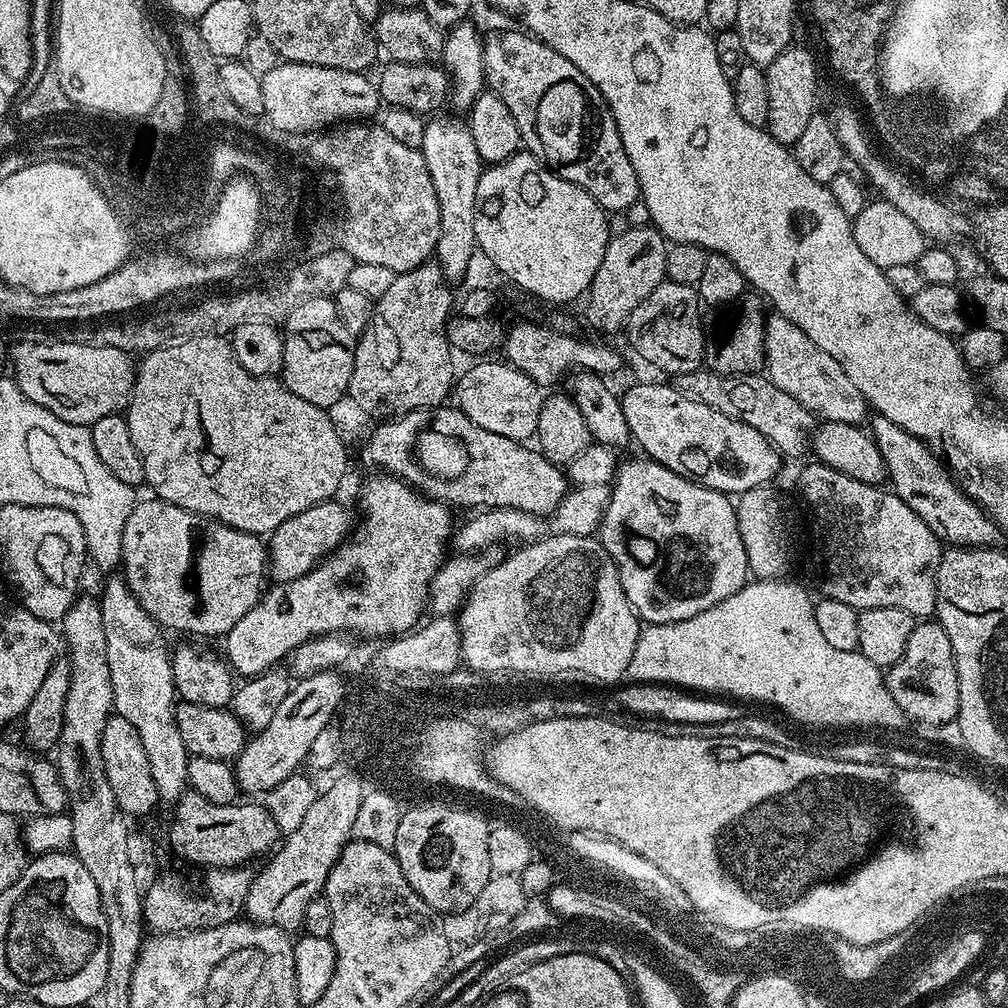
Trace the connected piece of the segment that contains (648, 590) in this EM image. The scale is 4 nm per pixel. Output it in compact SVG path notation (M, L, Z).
M647 458L640 460L640 462L628 462L625 465L623 463L620 467L617 467L612 497L604 511L604 517L598 529L598 539L603 544L604 549L612 555L612 560L615 562L620 575L622 588L626 590L626 598L630 602L632 609L635 610L636 615L640 617L645 625L682 622L686 618L694 618L698 614L702 614L702 610L710 610L710 606L730 598L730 594L734 594L749 583L750 569L746 558L746 546L742 544L742 534L738 528L736 505L725 493L715 492L712 488L706 487L705 484L698 484L687 476L674 474L657 460Z

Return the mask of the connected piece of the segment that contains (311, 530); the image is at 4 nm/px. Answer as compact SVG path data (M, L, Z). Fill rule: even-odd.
M331 499L310 506L310 510L294 514L294 518L286 518L286 522L282 522L282 526L275 528L267 537L270 576L276 584L288 584L302 578L352 535L354 519L346 505L336 503L335 499Z

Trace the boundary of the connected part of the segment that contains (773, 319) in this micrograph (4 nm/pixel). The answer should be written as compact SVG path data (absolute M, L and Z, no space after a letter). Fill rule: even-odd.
M772 314L767 317L764 325L764 363L766 375L774 382L774 386L786 390L790 398L798 398L798 402L802 402L802 406L806 406L806 410L810 410L813 417L821 421L833 420L859 426L869 419L870 405L858 390L858 386L850 382L846 370L842 370L842 366L838 366L838 362L834 362L834 358L830 358L826 350L814 346L814 342L810 342L810 338L806 338L806 334L802 334L802 330L798 330L798 326L794 326L794 322L790 322L785 316Z

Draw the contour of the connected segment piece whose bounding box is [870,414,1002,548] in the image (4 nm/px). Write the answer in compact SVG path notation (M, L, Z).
M879 414L871 417L870 431L888 467L891 491L930 526L941 542L957 548L991 548L1001 543L1002 529L953 479L945 461L929 445Z

